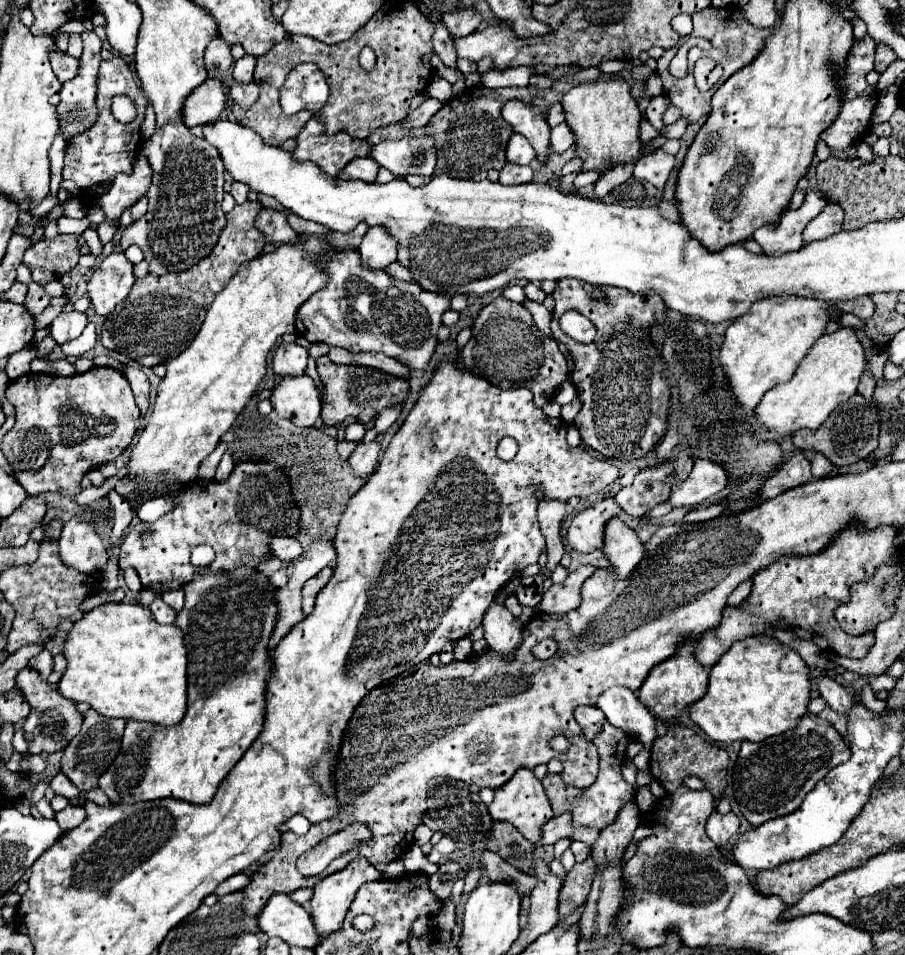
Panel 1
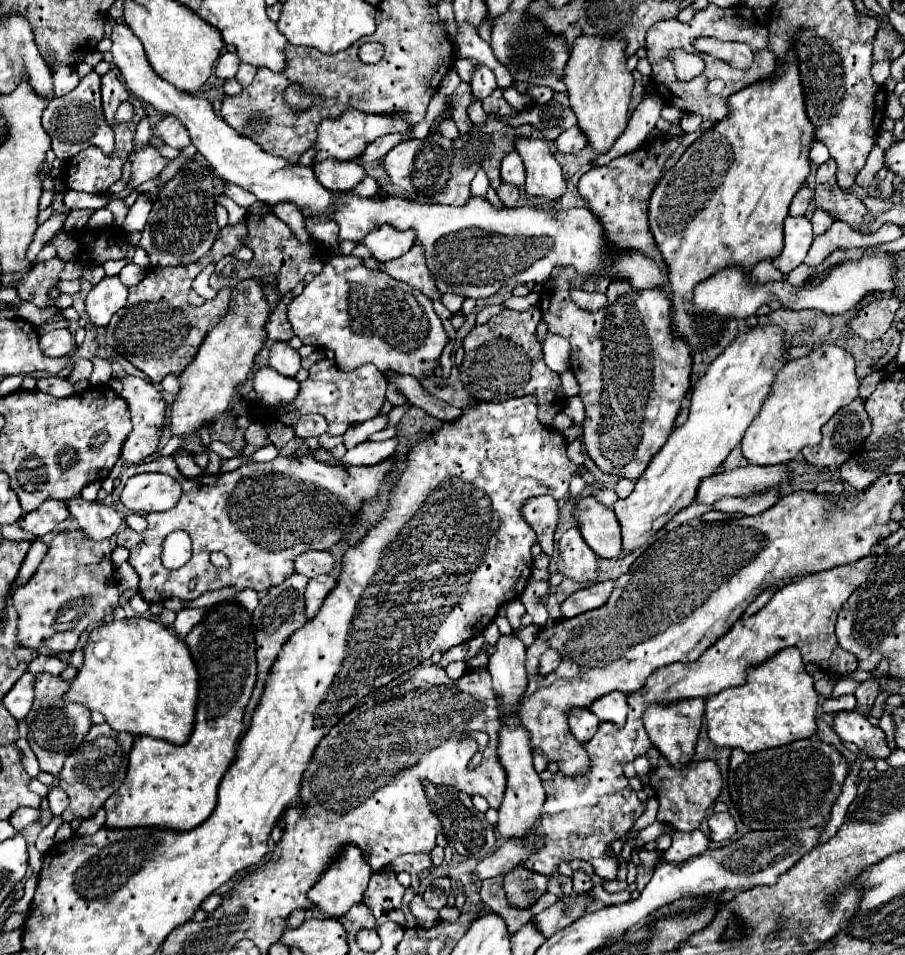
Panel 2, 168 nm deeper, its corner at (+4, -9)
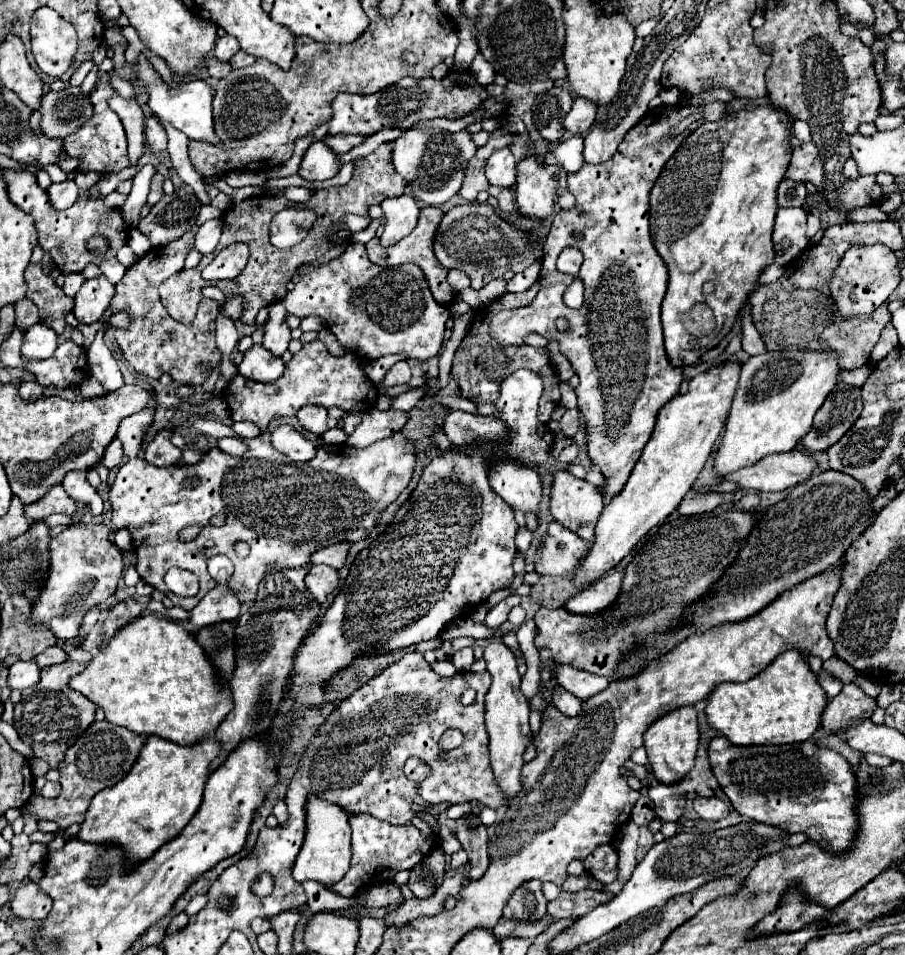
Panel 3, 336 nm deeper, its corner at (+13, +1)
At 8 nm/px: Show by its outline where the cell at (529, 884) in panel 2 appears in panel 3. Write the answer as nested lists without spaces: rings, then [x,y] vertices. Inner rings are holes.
[[[527,881],[523,887],[519,887],[503,909],[503,917],[519,921],[543,919],[547,913],[547,901],[541,893],[541,885],[541,881]]]

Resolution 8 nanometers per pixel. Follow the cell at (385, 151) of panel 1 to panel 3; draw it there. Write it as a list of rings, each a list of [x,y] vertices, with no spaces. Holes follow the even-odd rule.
[[[407,129],[393,143],[395,143],[395,151],[393,151],[395,171],[409,181],[413,197],[423,201],[425,205],[443,205],[453,195],[459,193],[465,177],[467,161],[471,161],[471,157],[477,151],[477,145],[473,143],[469,131],[449,133],[441,129],[427,129],[427,131]]]

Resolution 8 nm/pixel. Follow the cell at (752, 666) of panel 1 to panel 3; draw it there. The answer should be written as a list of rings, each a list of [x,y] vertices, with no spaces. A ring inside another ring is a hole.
[[[795,649],[781,653],[765,671],[755,675],[751,681],[745,683],[721,683],[709,695],[707,703],[707,719],[709,723],[723,733],[733,745],[747,747],[747,745],[789,745],[789,743],[803,743],[811,739],[811,735],[821,725],[821,713],[827,707],[829,699],[821,685],[817,683],[815,673],[809,669],[803,655]]]

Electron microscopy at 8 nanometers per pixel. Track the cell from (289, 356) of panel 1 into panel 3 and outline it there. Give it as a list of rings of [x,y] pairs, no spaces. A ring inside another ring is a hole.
[[[277,301],[273,305],[267,307],[269,309],[269,317],[265,323],[265,335],[263,335],[263,347],[269,349],[273,355],[281,357],[291,341],[291,329],[285,321],[287,311],[283,309],[283,303]]]

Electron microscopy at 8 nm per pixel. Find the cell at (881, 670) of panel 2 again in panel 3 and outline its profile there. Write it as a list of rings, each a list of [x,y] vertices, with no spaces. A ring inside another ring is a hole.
[[[849,683],[825,707],[823,729],[827,733],[845,731],[847,725],[859,725],[859,721],[869,719],[875,709],[877,709],[877,701],[867,697],[857,685]]]

